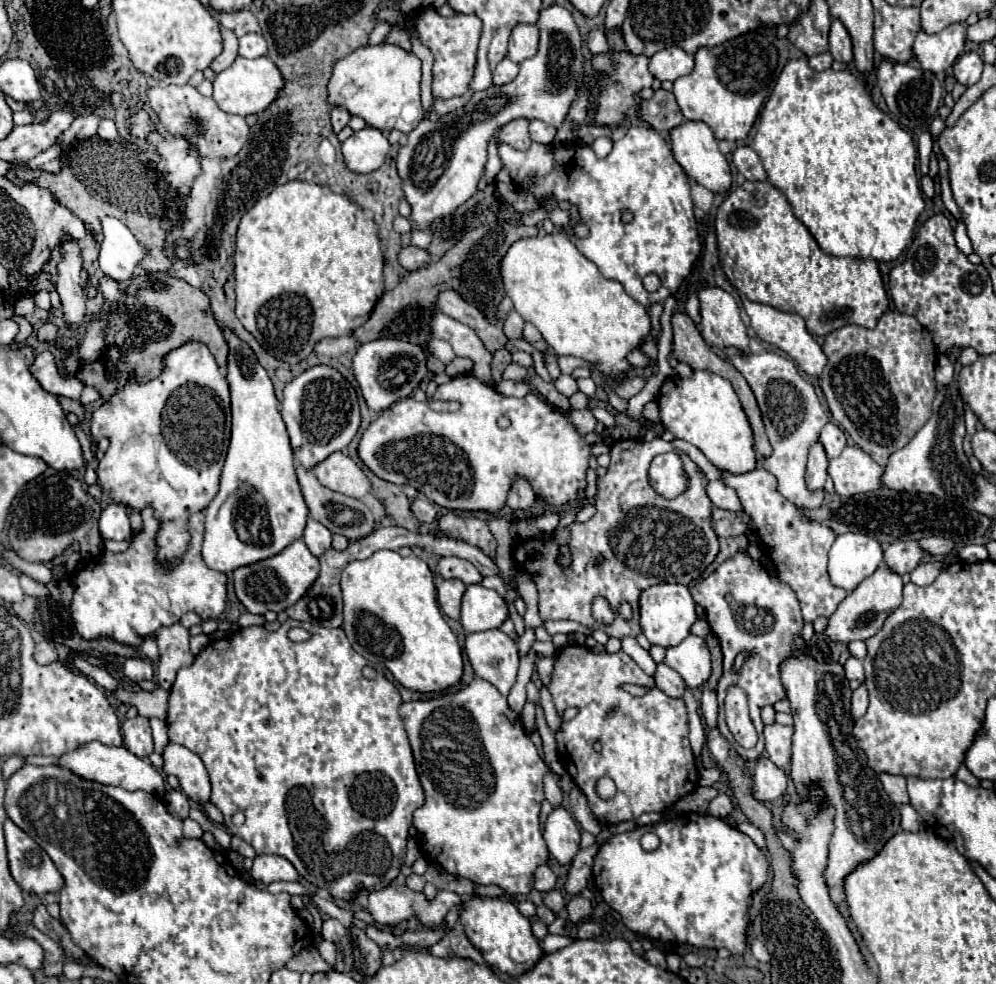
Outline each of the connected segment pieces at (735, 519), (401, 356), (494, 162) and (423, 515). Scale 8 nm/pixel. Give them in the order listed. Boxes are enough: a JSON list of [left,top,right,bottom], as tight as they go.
[[711,507,751,537],[353,339,429,411],[478,140,503,189],[411,499,437,523]]

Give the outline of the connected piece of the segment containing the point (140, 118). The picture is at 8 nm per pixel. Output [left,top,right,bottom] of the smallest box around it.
[129,109,157,139]

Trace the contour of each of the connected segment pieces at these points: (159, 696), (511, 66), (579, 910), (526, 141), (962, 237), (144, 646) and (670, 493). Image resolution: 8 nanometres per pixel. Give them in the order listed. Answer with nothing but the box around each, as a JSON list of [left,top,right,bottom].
[[113,687,169,719],[493,57,519,85],[567,895,593,923],[497,119,531,151],[954,219,974,256],[139,637,159,661],[649,453,687,499]]

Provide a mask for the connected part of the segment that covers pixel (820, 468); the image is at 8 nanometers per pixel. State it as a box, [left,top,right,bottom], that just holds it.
[805,443,827,491]

